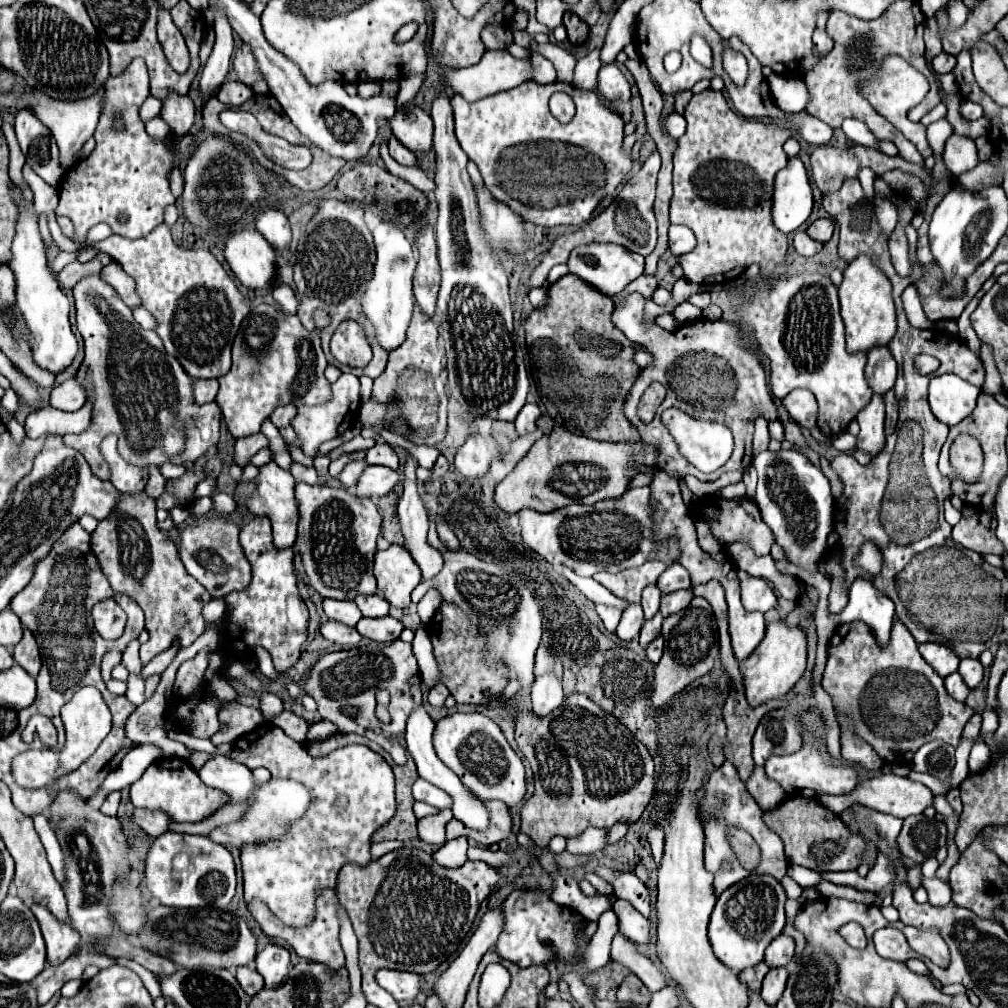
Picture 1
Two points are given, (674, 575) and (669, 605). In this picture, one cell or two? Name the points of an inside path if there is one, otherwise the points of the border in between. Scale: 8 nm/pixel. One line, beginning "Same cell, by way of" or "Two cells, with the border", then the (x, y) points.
Two cells, with the border (662, 596), (677, 592), (678, 590), (687, 590), (692, 588)

